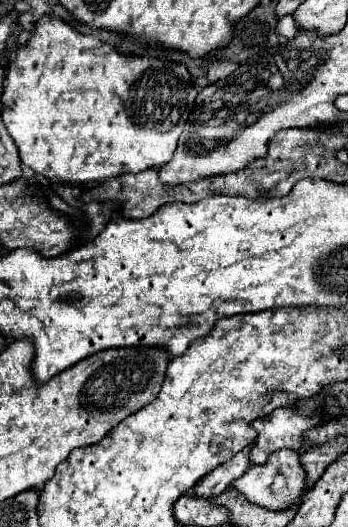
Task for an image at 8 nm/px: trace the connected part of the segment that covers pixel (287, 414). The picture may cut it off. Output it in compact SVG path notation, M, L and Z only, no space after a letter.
M277 408L269 416L259 418L253 422L257 430L255 448L251 452L253 464L263 464L267 456L275 450L289 448L289 450L305 450L305 430L319 426L317 418L309 418L309 414L297 414L291 408Z

